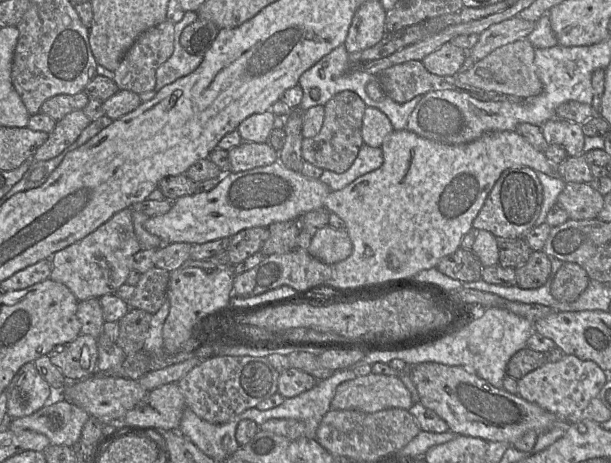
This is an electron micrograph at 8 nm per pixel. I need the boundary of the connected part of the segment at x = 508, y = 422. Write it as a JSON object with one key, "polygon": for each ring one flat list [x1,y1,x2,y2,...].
{"polygon":[[424,362,412,366,409,377,418,391,419,403,433,410,447,423,450,431,459,435,513,445,527,431,540,434,559,421,554,414,537,404,524,400,518,394,493,387,462,366]]}

